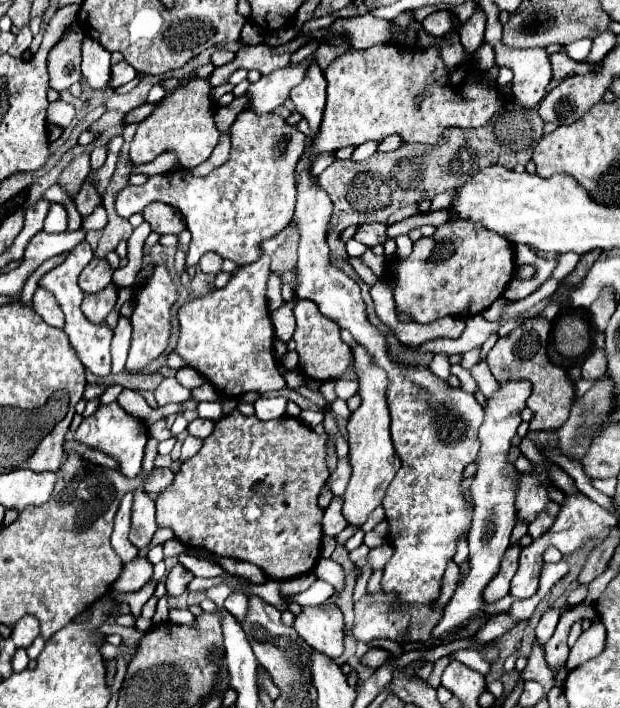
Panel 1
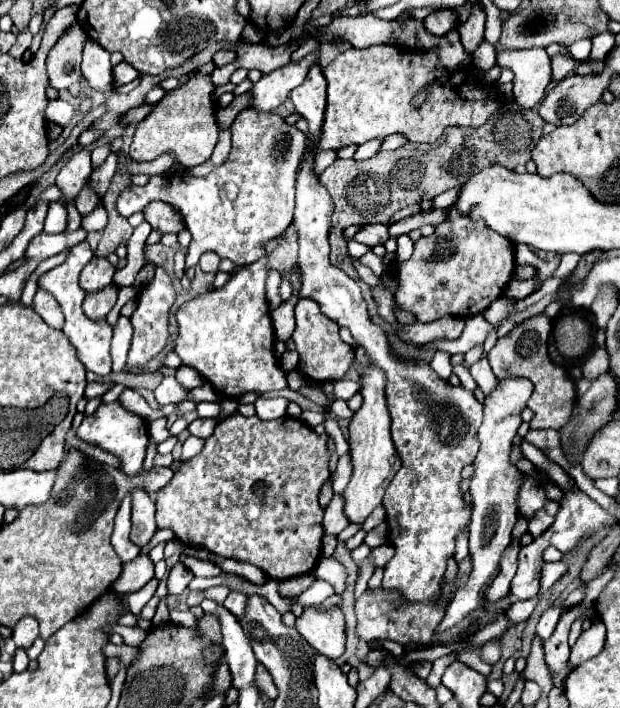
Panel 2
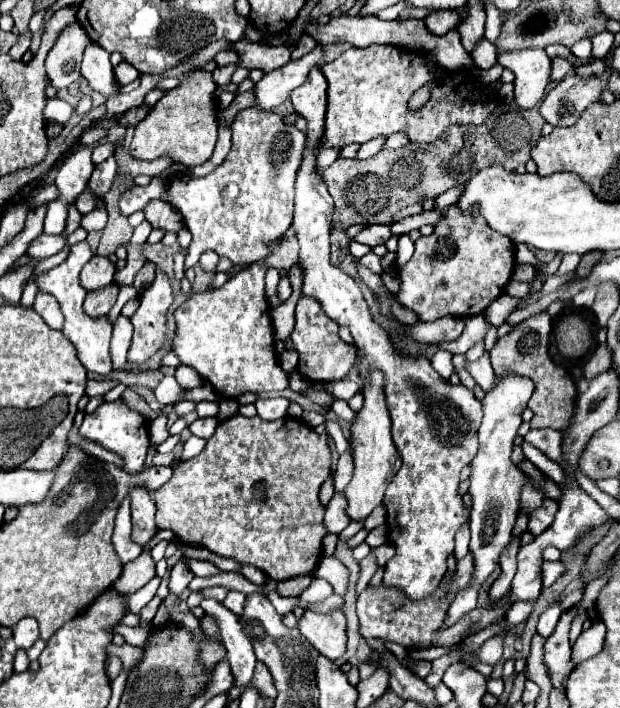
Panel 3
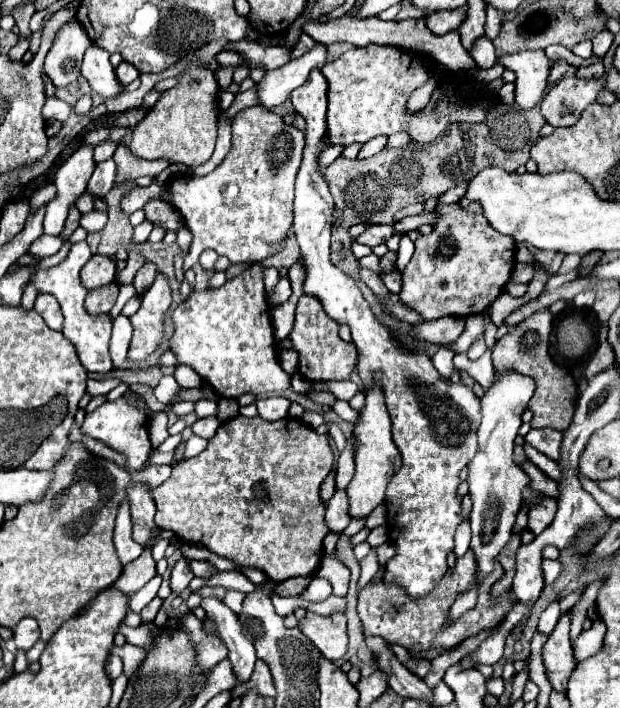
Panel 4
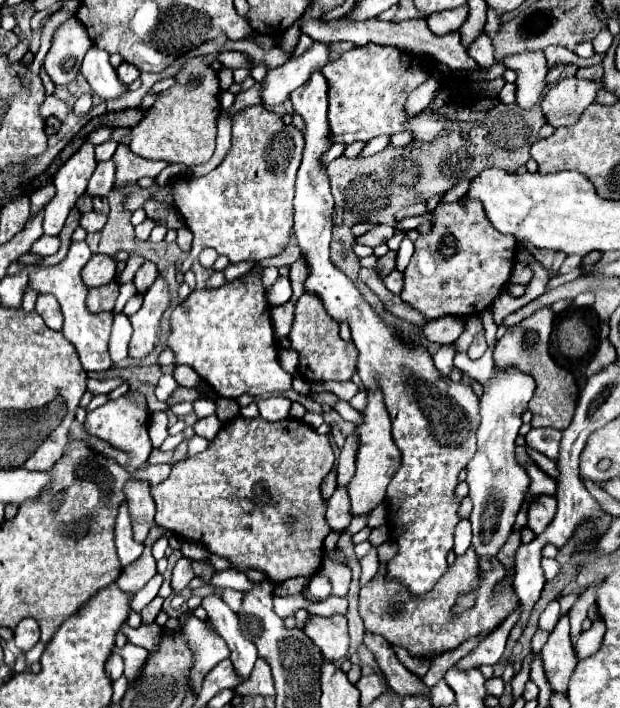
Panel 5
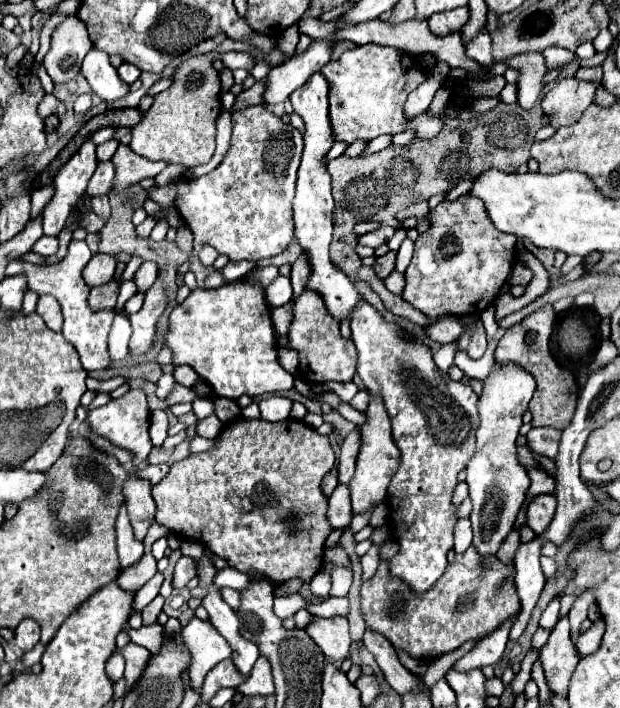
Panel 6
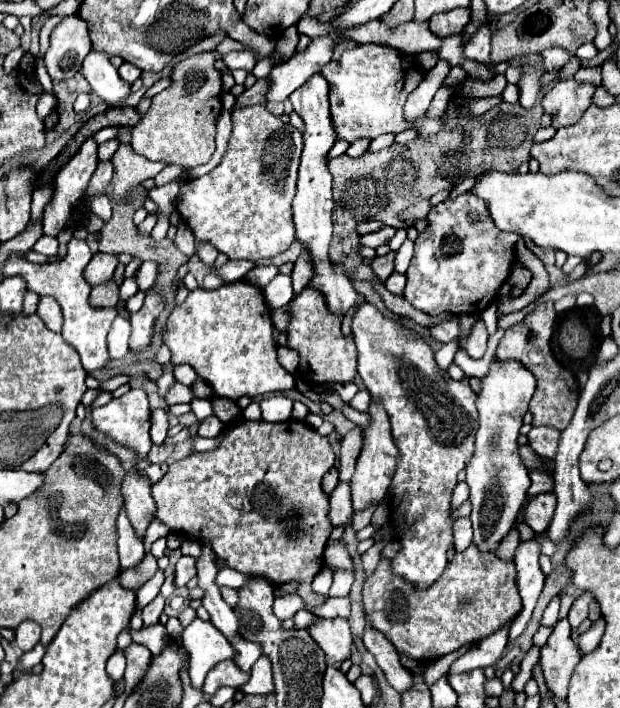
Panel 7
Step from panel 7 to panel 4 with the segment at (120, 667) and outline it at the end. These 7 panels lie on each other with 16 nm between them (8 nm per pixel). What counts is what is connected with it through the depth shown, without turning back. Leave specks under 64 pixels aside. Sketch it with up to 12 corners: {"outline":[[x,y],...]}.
{"outline":[[110,656],[106,674],[116,680],[124,668],[120,656]]}

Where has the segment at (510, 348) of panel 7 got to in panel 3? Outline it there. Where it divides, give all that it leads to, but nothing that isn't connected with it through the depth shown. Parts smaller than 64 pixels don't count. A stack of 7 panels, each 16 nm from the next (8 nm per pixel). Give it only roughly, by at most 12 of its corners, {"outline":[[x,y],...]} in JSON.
{"outline":[[552,316],[514,326],[490,350],[496,374],[534,380],[530,428],[566,430],[574,378],[548,356]]}

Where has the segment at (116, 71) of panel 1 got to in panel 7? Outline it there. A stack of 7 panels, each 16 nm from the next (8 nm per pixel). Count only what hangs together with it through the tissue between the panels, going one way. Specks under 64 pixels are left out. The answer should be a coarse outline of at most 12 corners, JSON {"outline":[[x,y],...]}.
{"outline":[[128,64],[118,68],[122,80],[132,84],[140,78],[142,70]]}

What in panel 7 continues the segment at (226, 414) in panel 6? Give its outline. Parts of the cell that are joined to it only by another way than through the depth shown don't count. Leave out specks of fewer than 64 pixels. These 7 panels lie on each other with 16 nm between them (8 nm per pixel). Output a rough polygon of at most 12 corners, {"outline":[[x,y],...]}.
{"outline":[[213,397],[213,413],[227,424],[235,420],[241,410],[236,402]]}

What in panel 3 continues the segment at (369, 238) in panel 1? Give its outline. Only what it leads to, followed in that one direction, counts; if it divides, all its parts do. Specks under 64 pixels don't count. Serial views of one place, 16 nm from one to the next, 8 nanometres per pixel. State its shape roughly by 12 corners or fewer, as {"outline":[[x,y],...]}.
{"outline":[[374,224],[354,240],[370,248],[392,236],[390,226]]}

